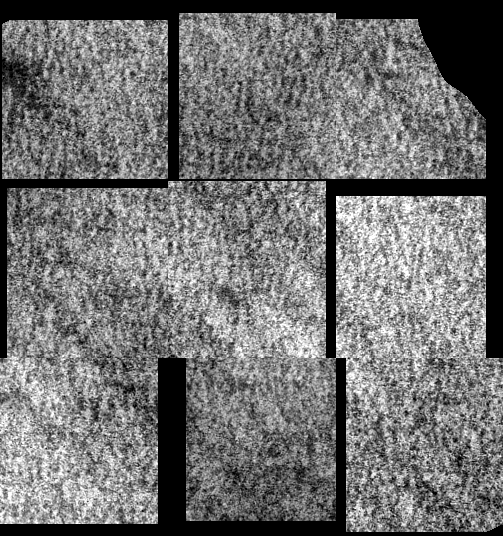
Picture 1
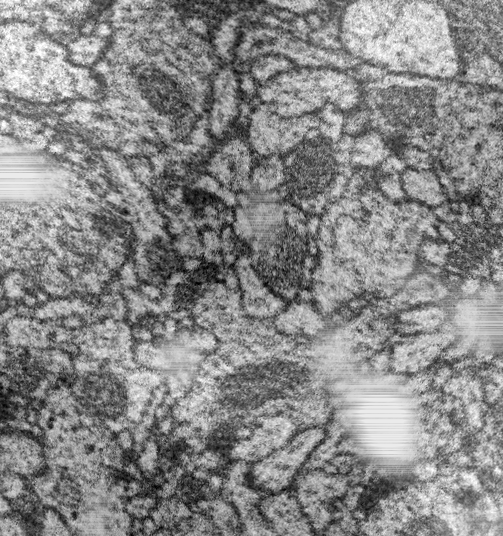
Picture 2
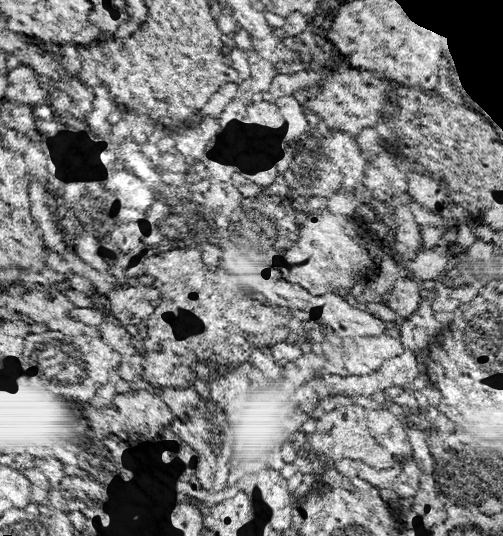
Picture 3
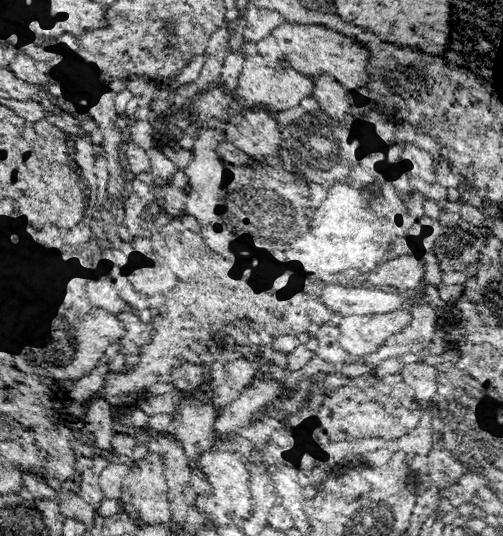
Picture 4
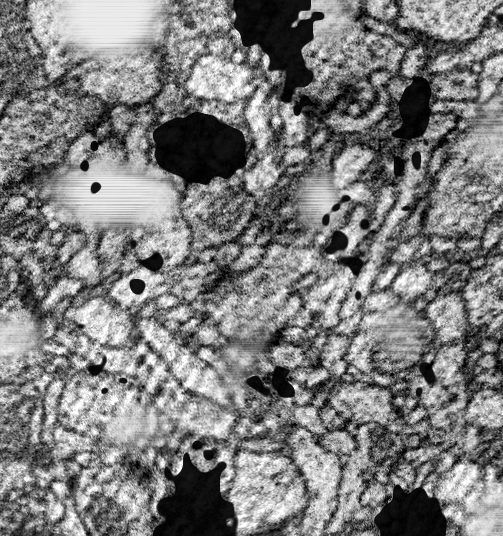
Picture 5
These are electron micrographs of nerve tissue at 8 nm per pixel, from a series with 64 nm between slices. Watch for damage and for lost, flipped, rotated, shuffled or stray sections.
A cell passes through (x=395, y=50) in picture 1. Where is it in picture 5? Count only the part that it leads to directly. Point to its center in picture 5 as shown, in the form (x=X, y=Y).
(x=379, y=6)

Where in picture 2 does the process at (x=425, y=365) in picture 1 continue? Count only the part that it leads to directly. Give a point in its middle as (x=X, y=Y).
(x=395, y=163)

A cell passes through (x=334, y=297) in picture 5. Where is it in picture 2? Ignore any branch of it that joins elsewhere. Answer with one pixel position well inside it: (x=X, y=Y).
(x=197, y=339)

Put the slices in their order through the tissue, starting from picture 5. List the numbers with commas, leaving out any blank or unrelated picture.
5, 3, 4, 2, 1

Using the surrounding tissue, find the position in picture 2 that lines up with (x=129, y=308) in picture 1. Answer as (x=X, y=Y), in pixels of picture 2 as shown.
(x=247, y=408)

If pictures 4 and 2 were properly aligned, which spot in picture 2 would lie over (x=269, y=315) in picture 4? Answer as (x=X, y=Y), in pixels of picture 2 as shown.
(x=315, y=364)

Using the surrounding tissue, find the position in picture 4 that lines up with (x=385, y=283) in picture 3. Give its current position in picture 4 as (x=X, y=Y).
(x=389, y=258)

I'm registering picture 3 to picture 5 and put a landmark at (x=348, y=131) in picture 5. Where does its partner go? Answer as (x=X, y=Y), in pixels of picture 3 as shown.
(x=128, y=149)

